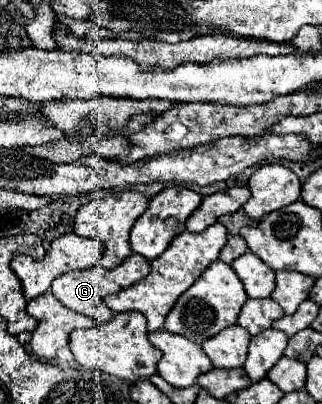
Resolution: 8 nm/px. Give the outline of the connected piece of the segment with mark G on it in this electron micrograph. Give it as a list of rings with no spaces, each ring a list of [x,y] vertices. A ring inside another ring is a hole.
[[[131,254],[129,258],[125,258],[125,262],[121,262],[117,268],[103,268],[103,266],[93,266],[89,270],[73,270],[69,274],[61,274],[53,284],[51,284],[51,294],[61,302],[65,304],[67,308],[71,308],[73,312],[79,312],[79,314],[85,314],[89,318],[93,318],[95,322],[107,322],[113,318],[111,310],[107,308],[105,304],[105,298],[109,294],[115,294],[139,280],[143,280],[147,274],[151,272],[151,264],[147,258],[143,258],[141,254]]]

